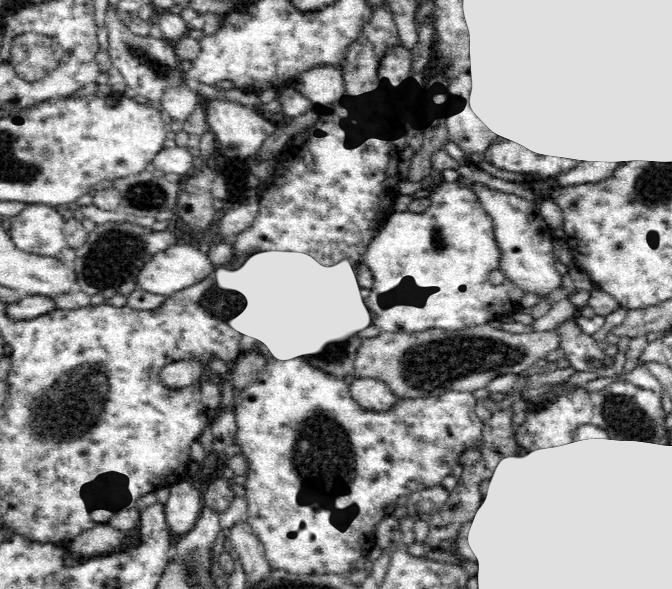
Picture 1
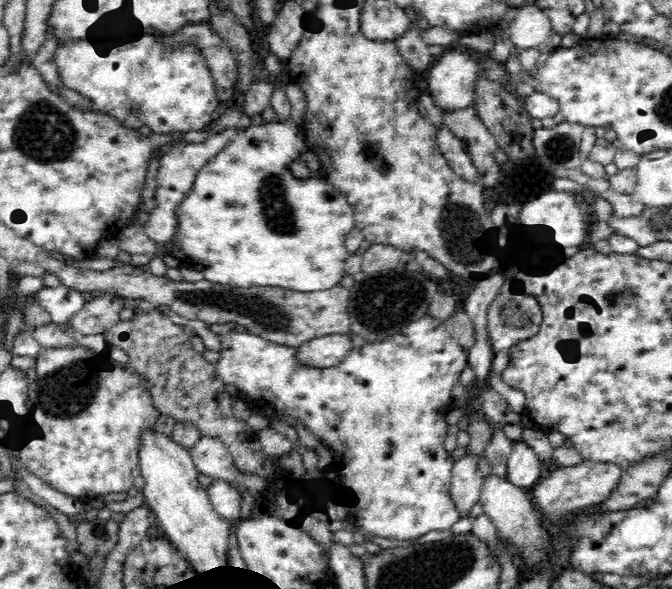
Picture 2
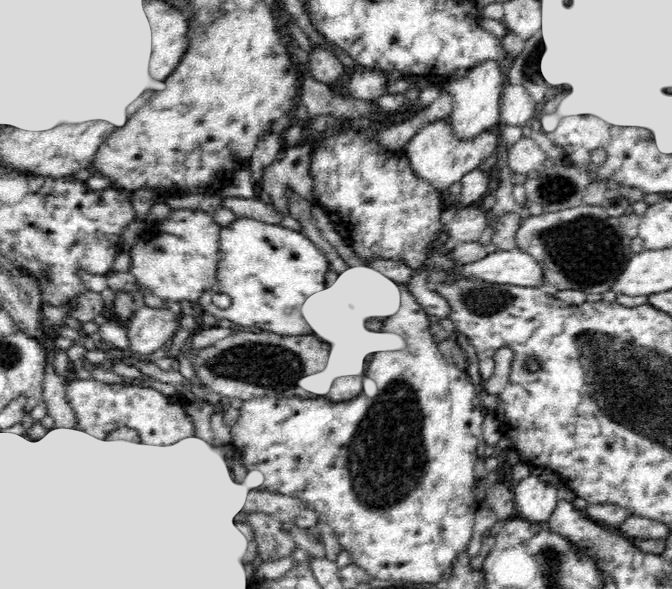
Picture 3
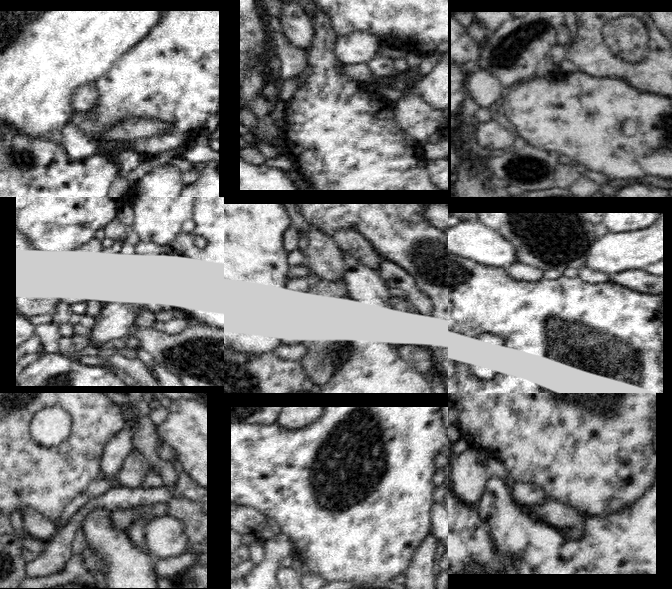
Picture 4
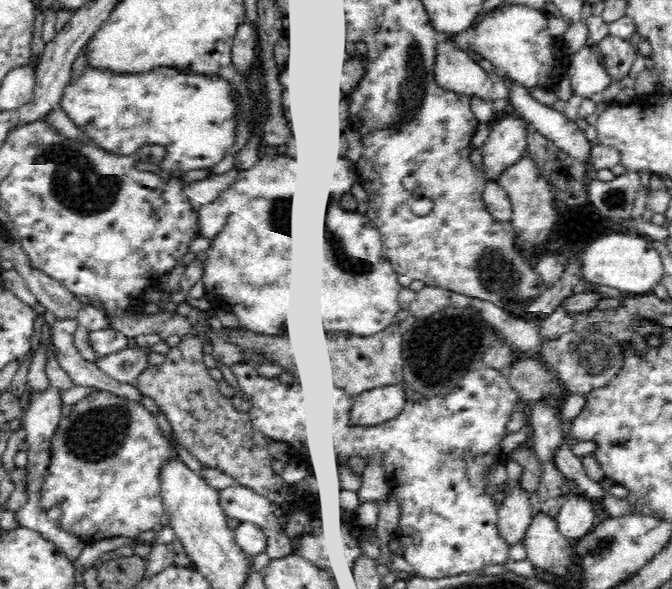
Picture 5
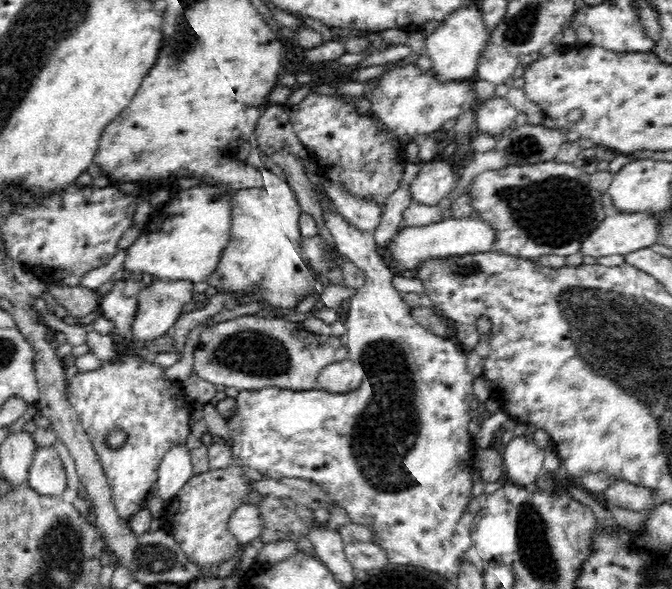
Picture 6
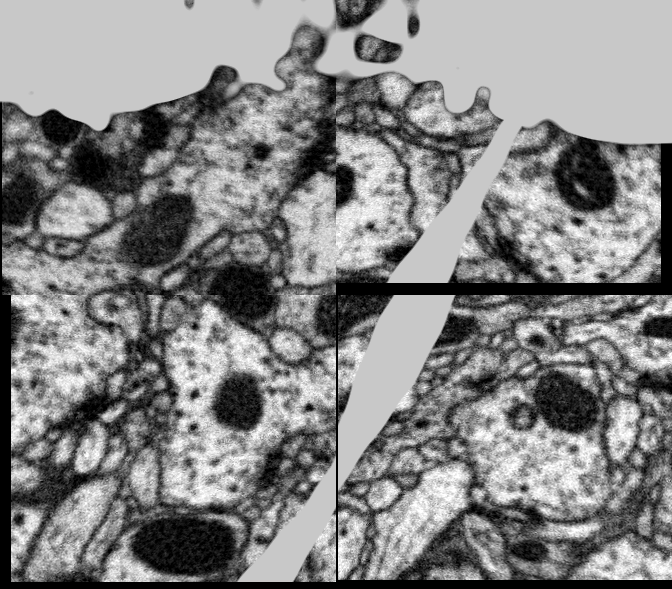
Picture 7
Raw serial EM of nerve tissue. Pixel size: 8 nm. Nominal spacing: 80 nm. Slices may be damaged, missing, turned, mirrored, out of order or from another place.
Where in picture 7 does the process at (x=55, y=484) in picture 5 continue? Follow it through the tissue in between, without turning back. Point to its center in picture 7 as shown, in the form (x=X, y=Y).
(x=553, y=470)

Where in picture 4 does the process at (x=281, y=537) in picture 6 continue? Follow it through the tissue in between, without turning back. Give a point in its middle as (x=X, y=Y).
(x=201, y=529)

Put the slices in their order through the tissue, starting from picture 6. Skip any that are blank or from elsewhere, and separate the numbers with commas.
6, 3, 4, 1, 7, 2, 5

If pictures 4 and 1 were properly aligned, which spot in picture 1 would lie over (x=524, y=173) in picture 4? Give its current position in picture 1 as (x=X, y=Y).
(x=149, y=198)

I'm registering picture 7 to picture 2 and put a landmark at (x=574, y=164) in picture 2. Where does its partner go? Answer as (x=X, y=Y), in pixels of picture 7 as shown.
(x=41, y=143)

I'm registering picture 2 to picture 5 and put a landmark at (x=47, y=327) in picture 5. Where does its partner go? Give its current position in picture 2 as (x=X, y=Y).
(x=7, y=284)

